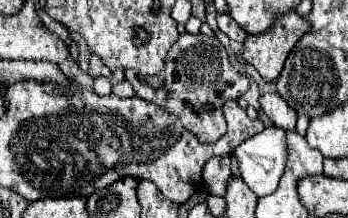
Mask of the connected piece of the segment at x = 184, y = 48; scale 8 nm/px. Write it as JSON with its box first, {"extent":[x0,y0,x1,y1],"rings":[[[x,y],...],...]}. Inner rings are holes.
{"extent":[126,33,248,143],"rings":[[[182,33],[170,47],[162,73],[156,73],[154,77],[142,77],[140,73],[128,69],[126,79],[132,83],[138,97],[156,105],[164,105],[170,113],[178,115],[182,125],[202,143],[214,143],[226,133],[222,103],[226,99],[238,99],[244,91],[248,91],[248,77],[230,65],[222,43],[214,37],[190,33]]]}

